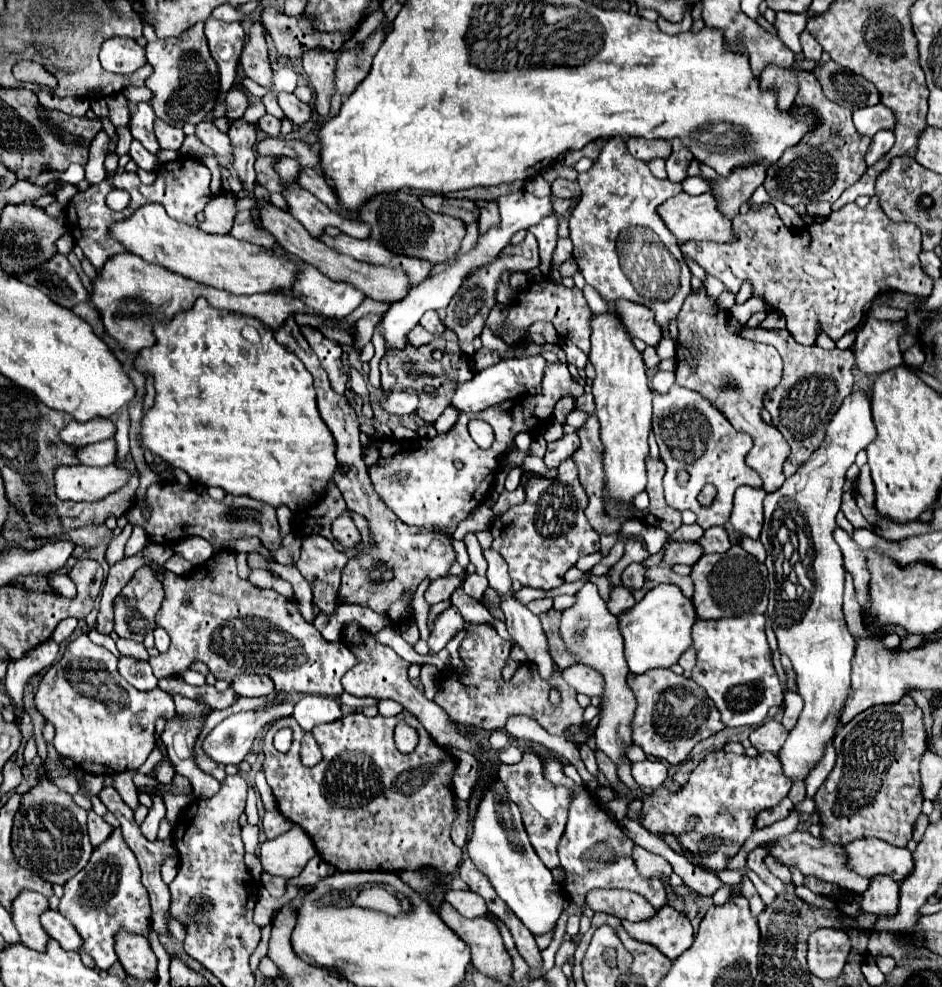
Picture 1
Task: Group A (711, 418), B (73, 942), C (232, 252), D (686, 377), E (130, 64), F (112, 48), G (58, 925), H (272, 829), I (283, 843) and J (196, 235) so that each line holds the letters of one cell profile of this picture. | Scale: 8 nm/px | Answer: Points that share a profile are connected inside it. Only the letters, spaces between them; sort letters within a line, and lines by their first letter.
A
B G
C J
D
E F
H
I

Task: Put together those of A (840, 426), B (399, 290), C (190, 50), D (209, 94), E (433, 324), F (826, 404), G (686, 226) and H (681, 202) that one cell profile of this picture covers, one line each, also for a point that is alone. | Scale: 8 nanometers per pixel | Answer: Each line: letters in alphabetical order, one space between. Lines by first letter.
A
B
C D
E
F
G H

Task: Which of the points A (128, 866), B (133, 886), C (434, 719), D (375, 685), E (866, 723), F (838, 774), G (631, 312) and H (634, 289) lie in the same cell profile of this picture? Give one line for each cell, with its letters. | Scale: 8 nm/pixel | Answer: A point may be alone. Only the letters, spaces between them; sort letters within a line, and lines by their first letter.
A B
C D
E F
G
H

